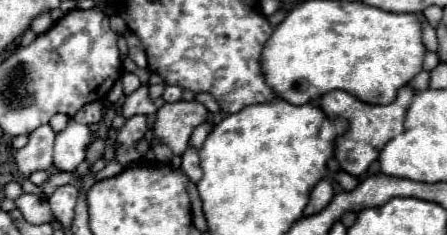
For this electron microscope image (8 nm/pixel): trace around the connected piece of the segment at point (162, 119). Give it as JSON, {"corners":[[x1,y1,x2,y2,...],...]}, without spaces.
{"corners":[[199,101,165,103,157,111,153,137,169,145,175,155,181,155,187,149,193,129,205,121,207,121,207,109]]}

